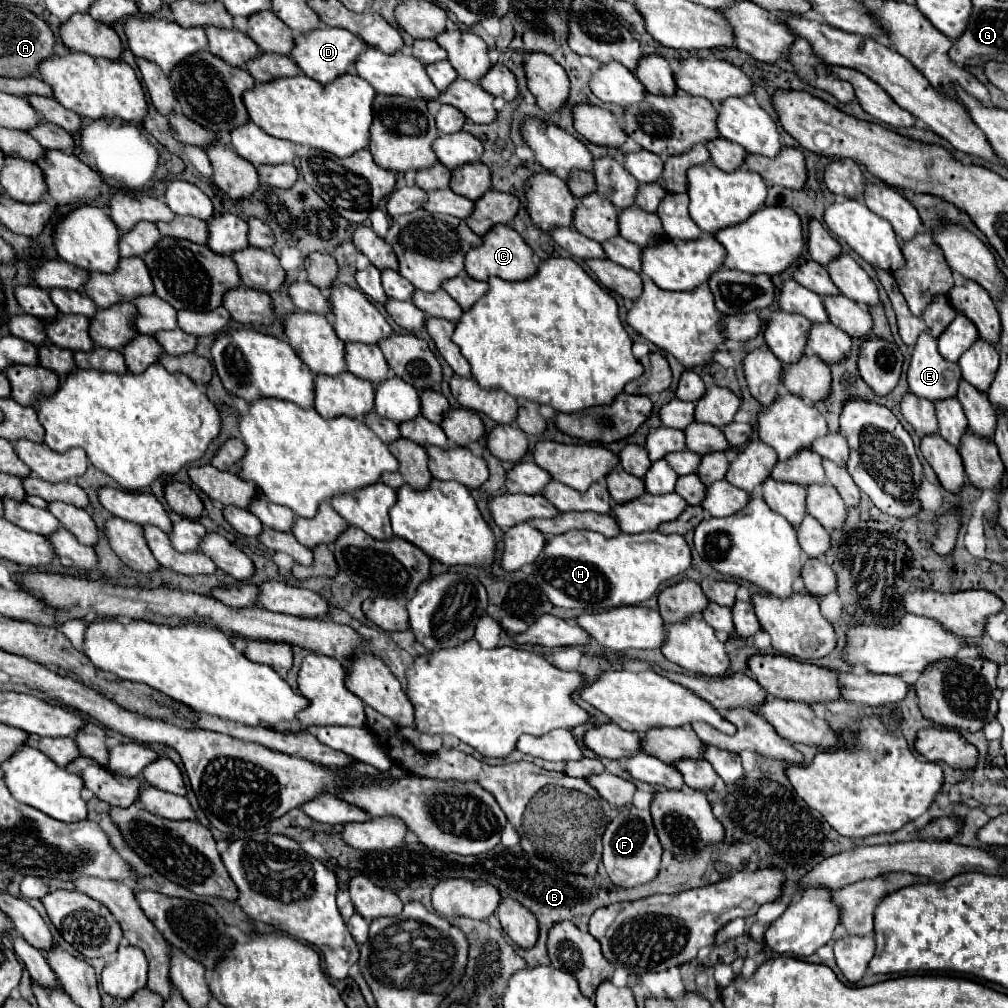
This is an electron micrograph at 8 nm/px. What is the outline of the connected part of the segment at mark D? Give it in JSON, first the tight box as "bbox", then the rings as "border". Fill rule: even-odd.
{"bbox":[291,27,367,85],"border":[[[319,27],[317,31],[307,35],[295,35],[295,47],[291,51],[291,59],[299,65],[299,69],[307,77],[319,81],[321,85],[327,85],[327,83],[333,83],[337,77],[349,73],[349,69],[355,67],[355,61],[359,59],[359,55],[365,51],[367,51],[367,45],[347,29]]]}

